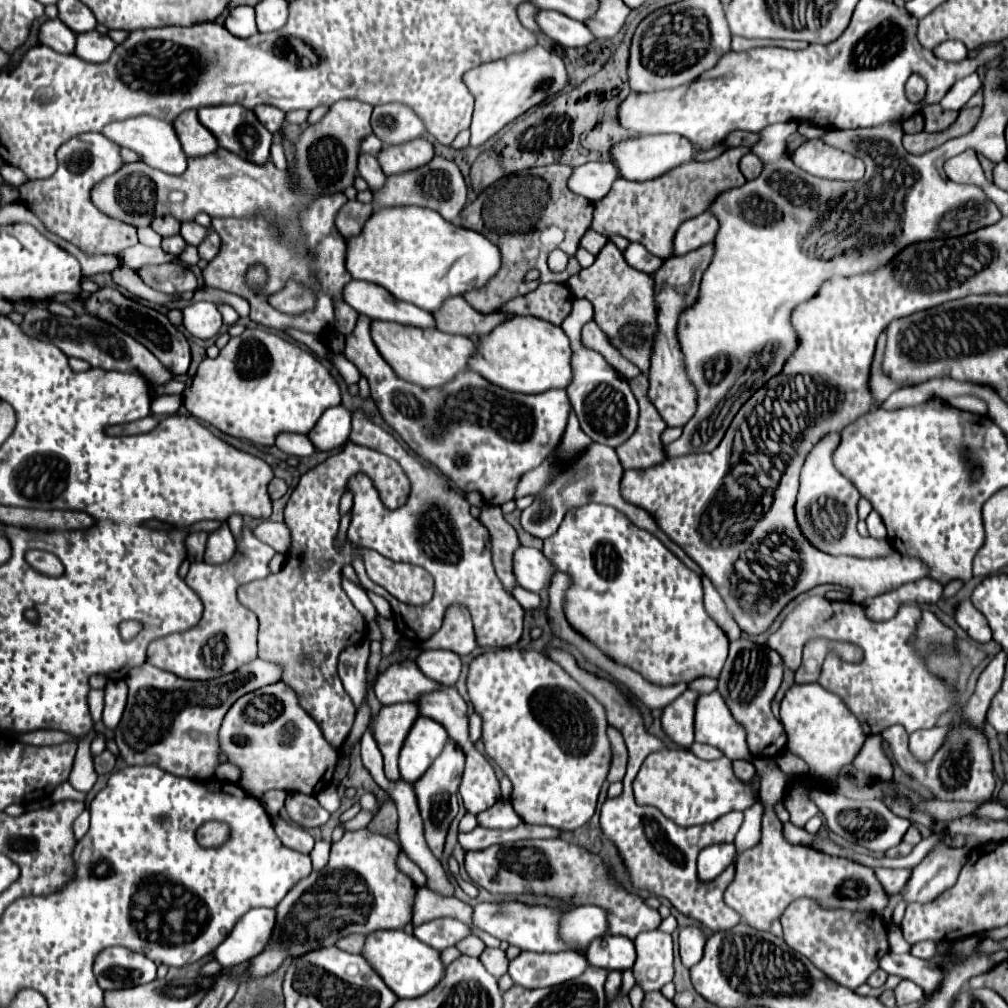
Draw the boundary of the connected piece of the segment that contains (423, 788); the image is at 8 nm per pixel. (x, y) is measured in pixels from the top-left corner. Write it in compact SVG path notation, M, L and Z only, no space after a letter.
M449 741L447 747L443 749L443 753L427 769L427 773L413 785L415 795L417 795L417 803L419 803L419 811L421 811L421 817L423 817L425 841L427 841L429 849L433 851L433 855L437 859L443 857L445 837L447 837L447 831L449 831L451 821L457 815L457 787L459 787L459 781L461 781L463 765L465 765L463 751L457 747L455 741Z

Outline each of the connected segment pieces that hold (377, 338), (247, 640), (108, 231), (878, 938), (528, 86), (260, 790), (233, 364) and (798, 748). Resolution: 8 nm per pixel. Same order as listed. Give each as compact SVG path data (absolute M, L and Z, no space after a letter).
M373 321L373 341L383 355L383 359L391 365L391 369L405 381L411 381L419 387L443 387L445 383L453 381L455 375L467 369L469 359L475 355L475 345L469 337L449 335L437 329L417 329L399 323L385 323Z
M243 527L241 531L241 537L237 539L237 551L235 555L227 561L227 563L221 563L221 565L209 565L205 561L201 563L191 563L191 569L185 577L185 583L201 597L203 601L203 617L201 621L185 631L185 633L173 633L173 635L167 635L167 637L161 637L161 639L155 639L149 649L147 649L147 661L153 663L155 667L159 669L165 669L165 671L171 671L175 673L177 677L183 677L183 679L215 679L223 673L231 673L235 671L237 667L241 667L243 663L249 663L257 657L257 617L253 611L249 611L247 607L243 607L237 599L237 589L245 583L251 583L255 579L263 579L267 577L271 571L269 571L269 559L273 559L275 551L273 547L269 547L267 543L261 543L255 535L253 535L253 529L251 527Z
M85 133L61 145L57 149L57 159L59 169L53 177L27 181L19 187L23 203L45 223L45 227L87 253L117 255L121 249L137 245L135 227L105 215L91 201L91 189L123 165L121 147L117 147L117 143L107 139L103 133Z
M797 899L781 915L781 925L783 939L791 949L805 955L829 979L847 989L867 983L869 975L879 967L879 957L889 951L887 925L875 913L829 911L821 909L813 899Z
M541 45L525 53L515 53L499 61L483 63L465 75L465 83L475 97L475 113L471 123L471 147L481 147L507 123L545 101L547 97L559 93L567 83L567 69L559 55L549 53Z
M273 683L243 695L227 711L221 731L221 749L229 761L241 767L241 787L261 797L269 789L313 795L327 787L339 761L339 749L329 745L315 719L299 707L297 693L285 683Z
M259 327L245 329L241 337L231 337L229 343L219 351L215 359L209 357L203 359L197 369L197 375L193 377L191 387L187 387L187 391L183 393L183 405L193 417L217 427L227 435L247 439L267 447L275 445L279 433L311 431L317 419L323 415L323 411L339 403L341 403L339 385L315 355L279 337L277 333Z
M819 683L793 685L785 693L781 701L781 723L785 725L789 739L787 749L793 755L805 759L811 769L811 777L821 783L827 783L841 771L841 767L849 765L867 739L861 723L853 713L849 713L839 695L823 689Z

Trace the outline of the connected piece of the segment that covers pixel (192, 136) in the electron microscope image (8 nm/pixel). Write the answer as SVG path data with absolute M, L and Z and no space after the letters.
M193 109L181 113L173 121L173 127L179 135L181 147L187 153L187 157L205 157L205 155L211 155L219 149L215 135L199 123L197 111L193 111Z

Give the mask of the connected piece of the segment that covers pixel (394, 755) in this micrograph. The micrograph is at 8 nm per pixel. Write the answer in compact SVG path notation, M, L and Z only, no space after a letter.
M395 703L395 705L381 707L377 717L373 719L373 735L383 753L385 777L389 777L389 781L401 779L397 759L419 715L421 713L417 703Z

